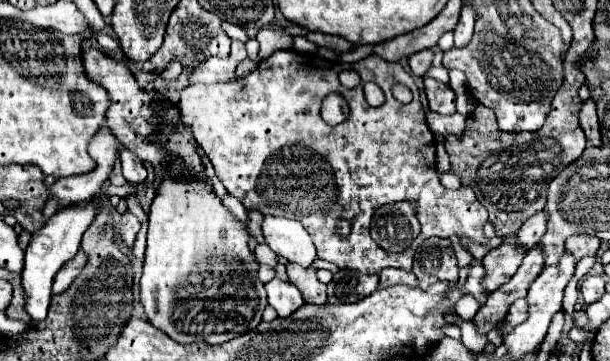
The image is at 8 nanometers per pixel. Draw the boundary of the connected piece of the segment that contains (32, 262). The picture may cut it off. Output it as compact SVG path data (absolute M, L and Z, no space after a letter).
M91 202L87 208L67 208L67 212L57 212L51 216L51 220L31 236L31 242L25 250L25 268L23 268L23 298L25 298L25 312L31 316L33 322L47 318L47 308L51 300L51 284L55 274L61 270L61 266L71 260L79 252L81 236L93 222L97 204Z

